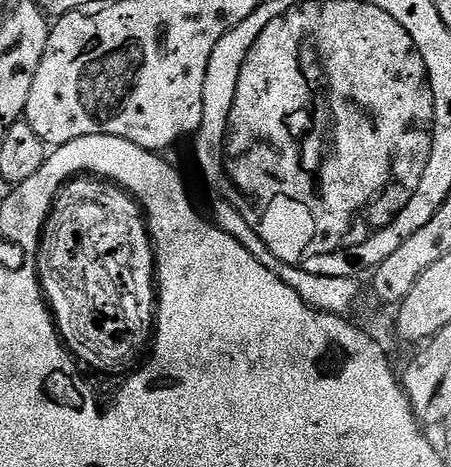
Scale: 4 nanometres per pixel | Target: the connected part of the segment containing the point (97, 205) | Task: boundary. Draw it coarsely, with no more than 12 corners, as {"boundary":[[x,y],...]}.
{"boundary":[[73,171],[33,270],[68,343],[124,371],[154,335],[155,252],[139,203]]}

